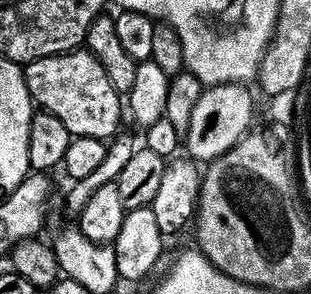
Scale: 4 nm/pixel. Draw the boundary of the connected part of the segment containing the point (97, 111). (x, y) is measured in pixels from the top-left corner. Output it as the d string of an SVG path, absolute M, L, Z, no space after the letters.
M77 48L69 50L66 54L55 54L54 56L39 58L27 63L23 67L23 71L24 83L33 103L43 113L58 116L58 120L62 120L62 124L66 124L66 128L73 136L77 138L90 136L91 138L108 140L119 131L116 129L120 126L122 96L114 88L114 84L110 84L110 80L106 76L106 68L102 68L102 64L98 64L96 57L87 48Z

